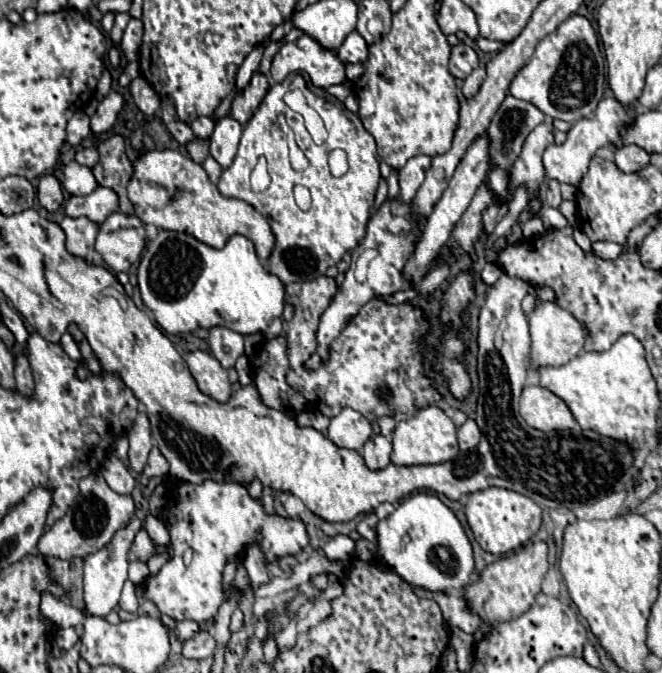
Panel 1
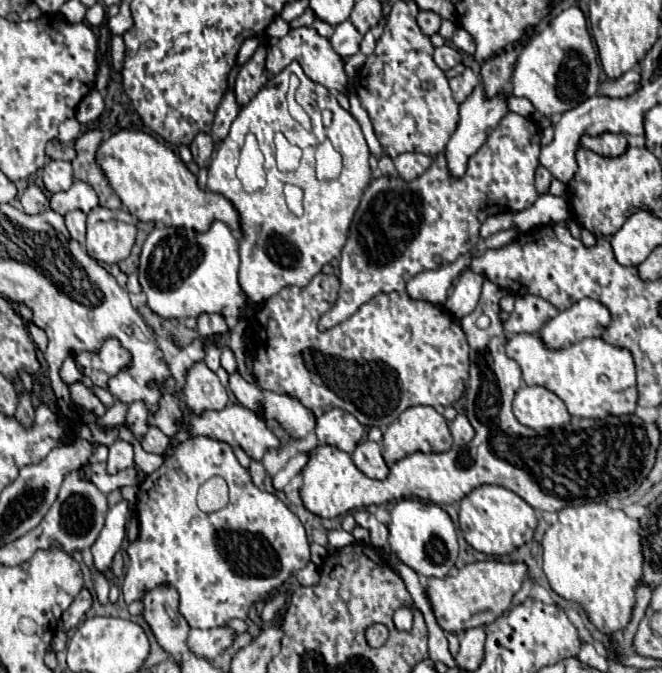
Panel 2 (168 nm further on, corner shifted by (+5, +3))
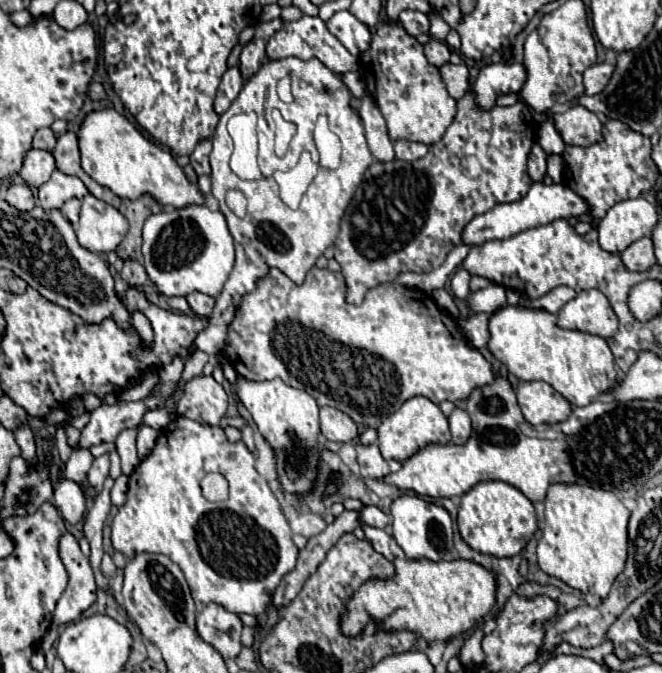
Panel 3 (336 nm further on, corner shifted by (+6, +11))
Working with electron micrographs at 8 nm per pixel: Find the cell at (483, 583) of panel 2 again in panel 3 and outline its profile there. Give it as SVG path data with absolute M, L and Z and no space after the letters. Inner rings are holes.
M393 559L395 565L395 575L389 579L369 579L363 583L353 597L347 601L345 611L341 613L341 633L345 637L357 637L363 633L365 625L369 619L375 619L381 629L393 633L393 631L413 631L427 643L433 641L447 641L449 637L457 637L461 633L467 633L473 629L477 623L483 621L483 617L489 613L495 601L495 589L497 581L493 573L489 573L485 567L465 561L465 559L455 559L455 561L429 561L429 559Z

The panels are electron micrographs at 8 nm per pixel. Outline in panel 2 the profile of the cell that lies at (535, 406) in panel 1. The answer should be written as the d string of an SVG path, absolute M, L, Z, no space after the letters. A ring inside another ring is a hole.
M524 385L514 397L516 419L530 429L550 429L570 423L570 413L562 399L540 385Z

